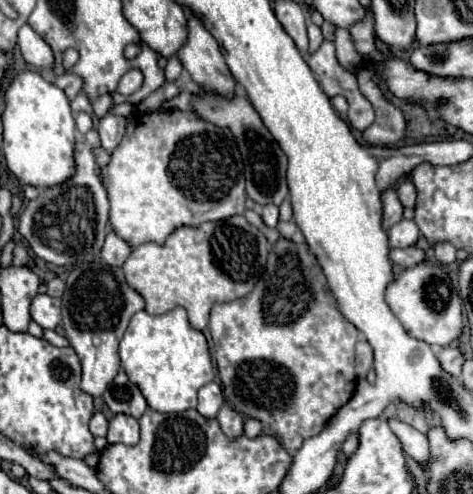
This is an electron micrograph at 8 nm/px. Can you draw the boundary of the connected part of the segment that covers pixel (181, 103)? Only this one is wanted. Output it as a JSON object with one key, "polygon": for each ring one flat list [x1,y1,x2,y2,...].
{"polygon":[[187,91,179,93,179,97,167,101,163,109,183,109,183,111,191,111,193,109,193,105,191,105,191,93,187,93]]}

